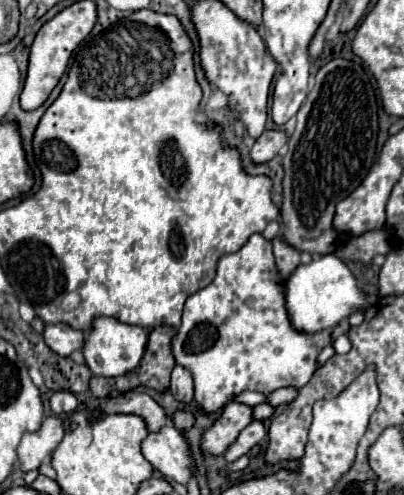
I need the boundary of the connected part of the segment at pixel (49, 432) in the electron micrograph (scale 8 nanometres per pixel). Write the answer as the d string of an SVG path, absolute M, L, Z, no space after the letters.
M48 416L40 430L24 434L20 446L18 446L18 462L22 472L38 470L40 464L54 452L54 448L60 444L64 438L64 428L62 428L62 418Z

